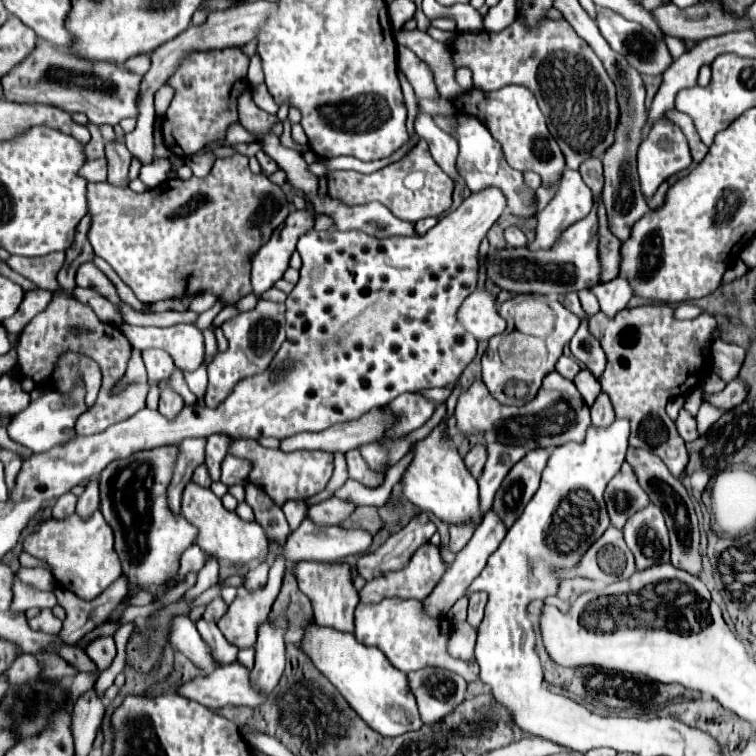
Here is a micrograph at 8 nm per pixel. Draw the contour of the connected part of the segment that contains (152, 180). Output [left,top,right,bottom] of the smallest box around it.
[140,157,171,187]

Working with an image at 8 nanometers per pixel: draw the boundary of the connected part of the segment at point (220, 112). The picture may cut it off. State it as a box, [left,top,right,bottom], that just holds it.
[162,47,248,157]

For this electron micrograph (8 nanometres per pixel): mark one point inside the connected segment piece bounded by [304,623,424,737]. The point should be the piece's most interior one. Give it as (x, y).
(381, 695)

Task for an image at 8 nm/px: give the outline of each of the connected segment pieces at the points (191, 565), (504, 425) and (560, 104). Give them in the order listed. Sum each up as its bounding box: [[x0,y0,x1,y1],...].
[[180,545,206,581],[454,371,590,449],[452,19,620,169]]

